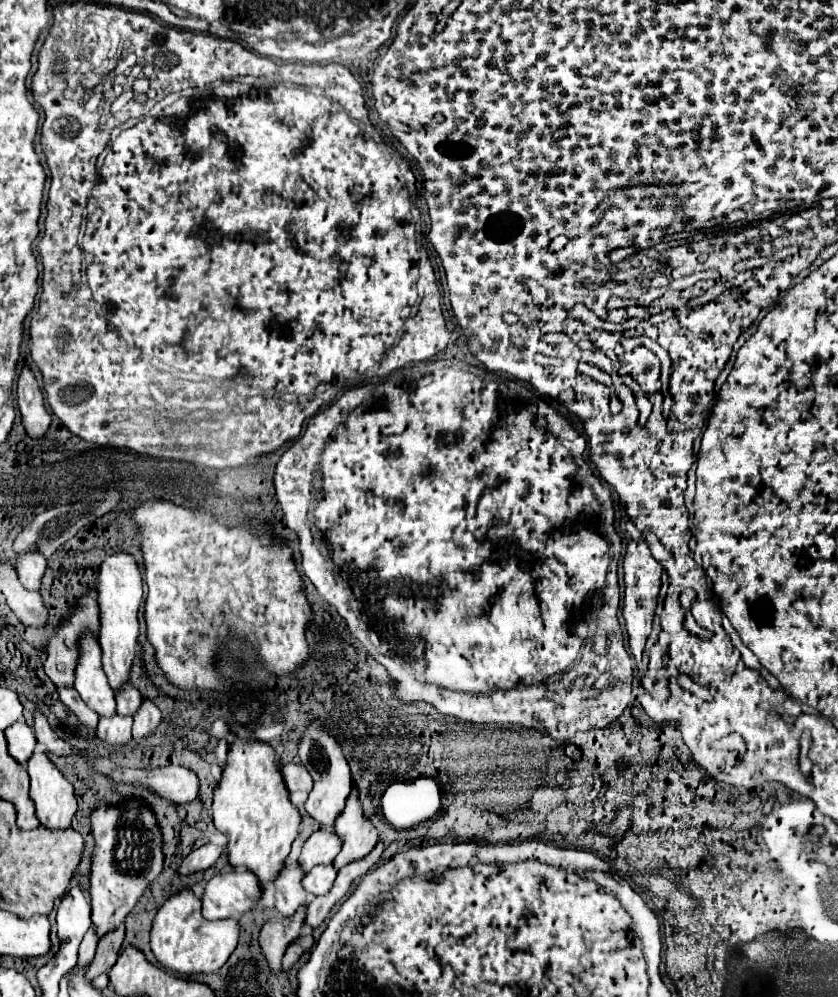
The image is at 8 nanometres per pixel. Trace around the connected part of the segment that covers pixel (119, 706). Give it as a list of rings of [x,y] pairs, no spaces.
[[[130,682],[126,684],[126,688],[120,688],[120,692],[114,692],[114,698],[116,698],[116,712],[128,714],[128,716],[134,716],[142,700],[140,692]]]

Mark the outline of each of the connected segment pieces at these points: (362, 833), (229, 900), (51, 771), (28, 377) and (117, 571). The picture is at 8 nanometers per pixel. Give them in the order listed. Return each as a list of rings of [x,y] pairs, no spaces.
[[[352,786],[352,792],[346,800],[346,806],[342,814],[336,818],[336,834],[344,838],[344,846],[340,856],[334,858],[334,866],[340,870],[352,860],[364,858],[378,842],[378,830],[376,826],[364,816],[356,786]]]
[[[254,872],[216,874],[202,894],[202,914],[208,920],[238,918],[254,908],[260,894],[260,880]]]
[[[36,750],[30,756],[26,768],[28,768],[28,774],[30,774],[30,798],[34,802],[36,818],[40,820],[40,824],[44,824],[48,828],[68,828],[76,810],[78,810],[72,784],[52,764],[52,760],[48,758],[48,754],[44,750]]]
[[[24,366],[18,376],[18,408],[22,414],[22,424],[32,438],[44,436],[48,432],[50,414],[44,408],[42,392],[28,366]]]
[[[116,552],[108,556],[98,568],[96,590],[98,590],[98,608],[100,608],[102,664],[110,680],[110,686],[116,690],[130,676],[130,666],[136,656],[136,644],[138,644],[138,628],[140,628],[138,608],[142,604],[142,574],[136,560],[128,552]]]

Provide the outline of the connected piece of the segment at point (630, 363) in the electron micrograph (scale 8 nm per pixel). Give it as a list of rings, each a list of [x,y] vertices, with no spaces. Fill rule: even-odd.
[[[638,346],[630,352],[625,352],[620,357],[620,375],[629,375],[637,383],[644,383],[646,381],[658,381],[658,378],[648,376],[648,371],[654,373],[661,373],[661,364],[659,358],[644,346]],[[653,367],[653,368],[647,368]],[[646,369],[646,370],[645,370]],[[646,371],[646,372],[644,372]]]

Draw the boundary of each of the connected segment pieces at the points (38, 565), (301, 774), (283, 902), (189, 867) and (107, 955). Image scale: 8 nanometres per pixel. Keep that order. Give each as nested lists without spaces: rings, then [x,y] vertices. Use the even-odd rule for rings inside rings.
[[[24,552],[18,556],[16,572],[18,572],[24,588],[38,590],[44,570],[46,570],[46,558],[40,556],[40,552]]]
[[[284,764],[282,774],[284,774],[284,782],[290,792],[298,792],[298,790],[310,792],[312,790],[312,776],[302,764]]]
[[[284,866],[280,876],[274,880],[276,888],[276,912],[282,916],[292,916],[298,906],[308,904],[310,896],[302,888],[304,870],[300,866]]]
[[[204,844],[202,848],[194,850],[188,858],[184,858],[178,874],[192,874],[192,872],[202,872],[206,868],[210,868],[222,854],[222,846],[216,844]]]
[[[120,924],[120,928],[116,928],[116,932],[110,932],[108,936],[100,938],[96,956],[88,970],[88,978],[96,978],[102,972],[108,972],[116,964],[116,958],[122,950],[122,942],[124,942],[124,924]]]

